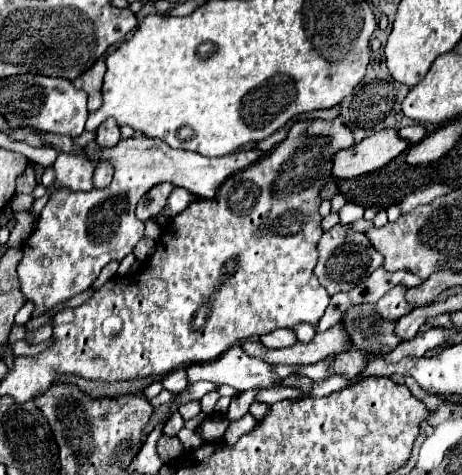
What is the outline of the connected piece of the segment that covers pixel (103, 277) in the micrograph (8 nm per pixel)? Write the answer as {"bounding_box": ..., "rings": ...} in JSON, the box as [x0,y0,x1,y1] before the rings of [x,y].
{"bounding_box":[92,261,119,290],"rings":[[[112,261],[110,264],[106,264],[106,266],[102,268],[102,272],[100,272],[100,276],[94,280],[92,288],[94,288],[94,290],[98,290],[98,288],[100,288],[104,282],[108,282],[110,278],[116,276],[119,264],[119,261]]]}

